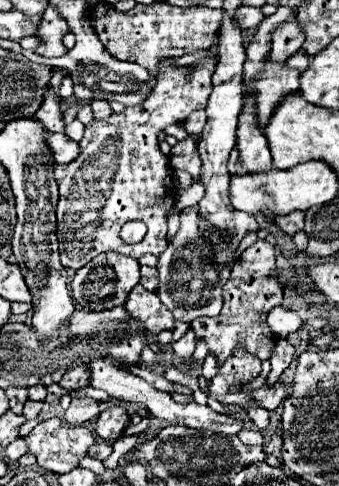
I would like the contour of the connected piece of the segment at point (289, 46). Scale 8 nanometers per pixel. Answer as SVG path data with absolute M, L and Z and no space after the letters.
M297 17L291 19L291 23L281 23L273 33L271 43L271 61L285 63L289 55L297 53L305 41L303 27L299 27Z

